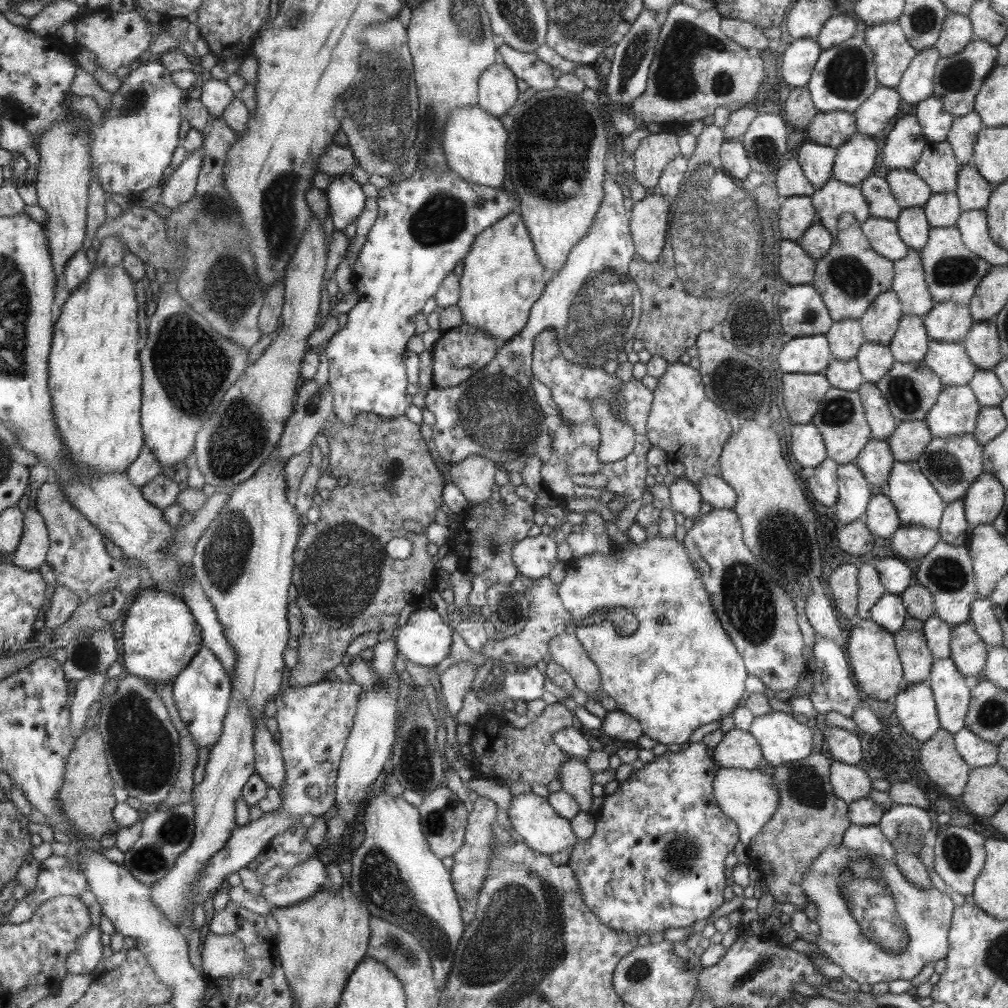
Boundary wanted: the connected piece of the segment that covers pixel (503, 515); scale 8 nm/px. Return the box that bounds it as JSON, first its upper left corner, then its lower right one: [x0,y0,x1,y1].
[450,484,534,606]

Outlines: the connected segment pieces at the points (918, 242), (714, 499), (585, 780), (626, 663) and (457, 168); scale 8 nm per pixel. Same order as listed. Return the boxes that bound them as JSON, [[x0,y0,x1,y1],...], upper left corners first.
[[897,207,931,252],[696,474,737,510],[559,756,595,814],[558,535,746,746],[442,104,508,187]]

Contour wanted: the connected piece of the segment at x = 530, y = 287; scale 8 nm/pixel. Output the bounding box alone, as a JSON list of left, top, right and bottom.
[456,211,548,345]

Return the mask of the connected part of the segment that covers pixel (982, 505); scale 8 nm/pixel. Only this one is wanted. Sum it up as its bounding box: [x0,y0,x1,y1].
[963,472,1006,528]

